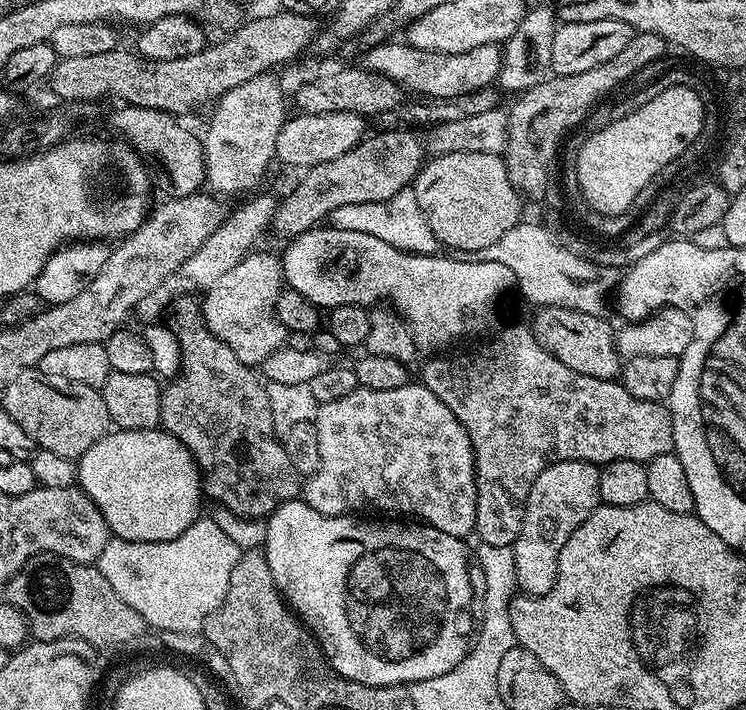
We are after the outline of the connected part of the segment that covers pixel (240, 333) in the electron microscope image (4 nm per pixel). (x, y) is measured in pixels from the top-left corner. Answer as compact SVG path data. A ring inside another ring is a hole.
M253 251L242 262L238 262L234 270L226 270L226 274L222 274L222 278L218 278L218 282L214 282L214 286L203 293L204 325L234 352L238 362L249 366L263 365L264 360L285 343L286 329L276 315L276 301L279 300L281 291L281 261L277 257L275 260L268 252Z

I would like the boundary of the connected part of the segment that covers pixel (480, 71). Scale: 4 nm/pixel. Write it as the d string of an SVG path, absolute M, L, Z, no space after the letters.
M399 40L399 42L388 42L370 49L365 54L362 64L366 70L376 72L381 76L390 77L391 80L397 82L407 91L410 89L418 93L415 95L432 100L441 100L456 96L470 96L470 93L480 88L490 84L492 86L497 81L500 68L503 64L503 53L498 44L488 44L462 53L438 53L416 49L407 42Z

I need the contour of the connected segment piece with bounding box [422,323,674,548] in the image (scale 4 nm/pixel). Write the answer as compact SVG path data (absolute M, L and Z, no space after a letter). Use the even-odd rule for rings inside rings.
M527 323L516 324L513 328L498 333L489 344L484 344L481 348L474 349L473 352L464 352L461 356L436 356L433 360L426 361L422 383L435 396L442 398L442 402L446 402L446 406L450 406L454 418L458 418L458 422L462 422L462 426L472 443L472 453L476 459L475 535L480 536L478 538L480 544L506 546L507 548L511 548L515 544L516 534L524 517L524 507L530 494L530 486L534 486L538 474L542 474L542 470L546 470L551 464L557 464L563 460L585 460L597 466L603 466L615 460L647 462L662 454L672 452L674 448L672 443L672 413L663 403L655 400L639 400L634 398L634 394L627 392L616 380L590 378L586 374L578 374L574 370L562 366L562 362L558 362L558 358L554 358L542 346L538 346L536 339L532 337L531 327Z

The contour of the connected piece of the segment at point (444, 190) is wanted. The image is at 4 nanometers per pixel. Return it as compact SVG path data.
M463 152L432 156L416 175L414 191L416 205L420 207L420 213L424 215L424 221L428 224L428 229L432 232L437 245L444 247L445 244L448 248L457 248L460 251L457 253L460 254L470 254L474 250L482 250L498 242L498 238L502 238L506 230L510 230L522 220L520 216L522 197L508 178L503 155L494 152L482 154Z

